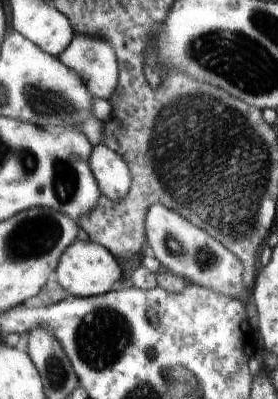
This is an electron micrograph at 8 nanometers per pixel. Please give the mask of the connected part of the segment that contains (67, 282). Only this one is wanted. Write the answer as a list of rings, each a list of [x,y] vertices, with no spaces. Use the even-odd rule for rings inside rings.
[[[75,239],[58,260],[56,272],[57,280],[68,295],[73,297],[91,297],[102,295],[118,286],[121,279],[121,267],[118,259],[99,243],[79,241]]]

